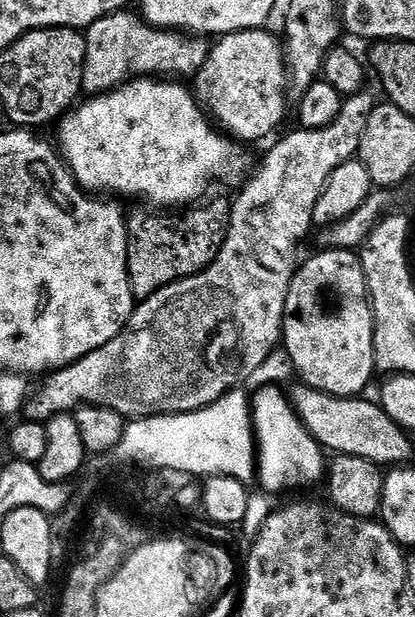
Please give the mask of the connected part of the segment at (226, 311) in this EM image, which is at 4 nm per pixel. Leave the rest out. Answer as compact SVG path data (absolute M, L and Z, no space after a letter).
M368 91L355 93L353 97L347 98L340 106L340 113L336 117L334 123L330 123L321 129L297 128L297 133L288 133L268 154L264 157L264 162L260 165L260 170L249 179L244 185L244 190L237 195L236 201L231 202L232 216L228 218L228 234L222 243L222 247L218 251L218 255L214 259L214 263L208 269L203 269L198 275L187 277L181 281L170 283L166 287L162 287L162 291L158 291L154 295L150 295L145 301L139 302L132 311L132 318L128 320L128 326L120 332L117 337L110 339L110 343L106 343L106 347L98 347L98 351L94 351L90 355L86 355L80 361L76 361L73 365L68 365L65 369L55 370L50 376L44 380L44 386L40 390L33 392L28 398L27 405L24 406L22 413L29 422L46 423L54 415L59 413L72 413L80 408L81 405L101 405L107 409L118 411L125 419L135 419L141 417L162 416L164 414L174 413L190 413L199 409L206 408L215 401L221 401L228 393L237 388L247 377L252 377L264 364L268 361L268 356L275 351L276 345L281 344L282 334L284 331L284 312L286 311L286 295L290 291L290 283L292 276L297 271L298 260L296 261L296 248L300 245L300 240L304 236L313 232L312 212L314 211L314 203L318 203L318 195L322 195L322 191L326 187L326 183L330 179L330 175L334 171L338 171L338 167L342 167L342 163L353 160L360 151L360 136L362 131L366 131L366 119L370 119L374 108L374 100L368 94Z

